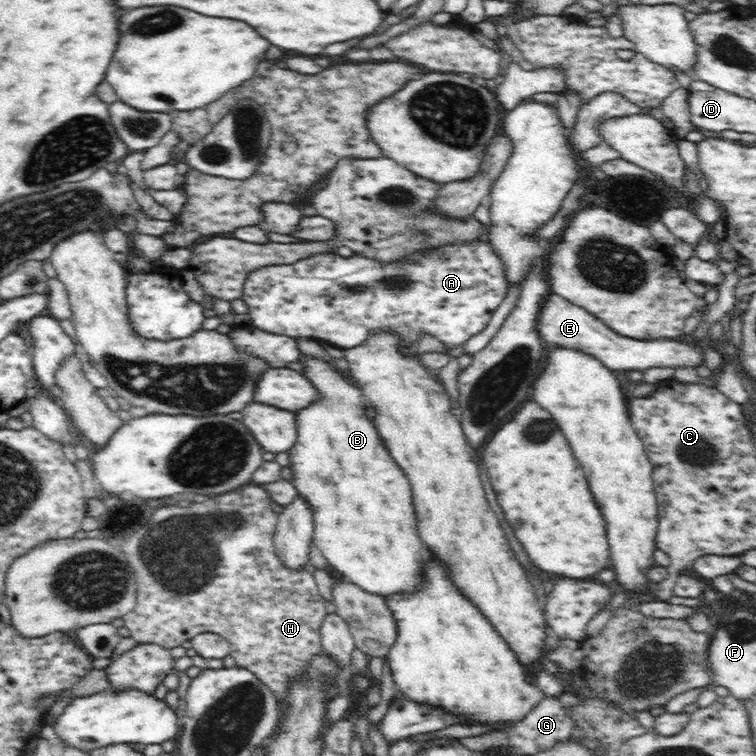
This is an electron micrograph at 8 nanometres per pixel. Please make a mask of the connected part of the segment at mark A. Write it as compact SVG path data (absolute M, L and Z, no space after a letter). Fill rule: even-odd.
M481 242L446 243L430 256L414 254L410 260L379 262L364 255L338 256L337 252L314 254L290 264L264 265L260 274L252 274L244 302L250 324L268 333L290 338L318 339L344 350L364 345L377 331L400 334L414 342L418 332L430 332L450 348L484 330L496 307L508 294L506 267L494 246Z

